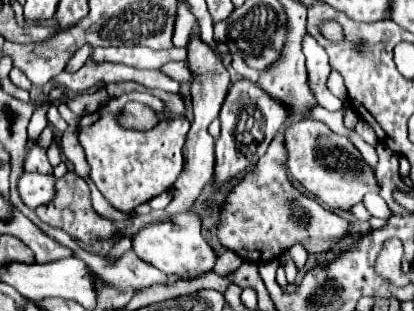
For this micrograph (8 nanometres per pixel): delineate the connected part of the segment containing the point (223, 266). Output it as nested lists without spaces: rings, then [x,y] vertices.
[[[224,251],[222,257],[218,259],[214,271],[216,271],[218,275],[228,275],[228,273],[236,271],[240,265],[242,265],[242,259],[240,259],[234,251]]]

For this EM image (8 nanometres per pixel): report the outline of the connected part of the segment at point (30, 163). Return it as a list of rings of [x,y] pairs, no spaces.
[[[36,139],[34,145],[30,147],[30,153],[26,155],[24,171],[28,171],[28,173],[32,173],[32,171],[38,171],[38,173],[52,173],[52,165],[48,163],[46,149],[38,143],[38,139]]]

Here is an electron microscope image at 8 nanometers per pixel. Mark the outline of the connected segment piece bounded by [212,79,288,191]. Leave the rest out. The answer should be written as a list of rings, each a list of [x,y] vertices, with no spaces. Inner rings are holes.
[[[248,79],[236,81],[222,105],[220,121],[222,121],[222,133],[216,141],[216,165],[214,165],[214,179],[212,179],[212,191],[222,191],[230,181],[240,177],[246,169],[254,167],[256,161],[266,153],[270,141],[274,139],[276,131],[288,117],[288,109],[284,109],[282,103],[268,97],[262,89],[256,89]]]

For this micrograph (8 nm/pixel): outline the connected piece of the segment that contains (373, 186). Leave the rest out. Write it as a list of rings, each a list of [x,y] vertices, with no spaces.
[[[304,119],[286,131],[286,149],[290,153],[286,167],[292,171],[292,179],[298,181],[308,193],[318,197],[332,209],[348,211],[360,203],[370,191],[378,191],[374,171],[362,161],[358,149],[344,137],[328,129],[328,125],[316,119]]]

